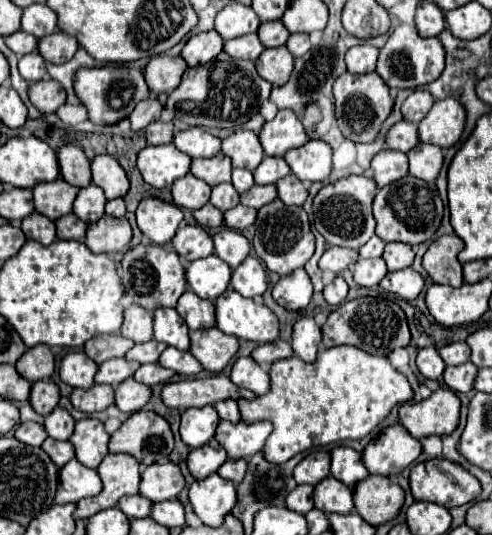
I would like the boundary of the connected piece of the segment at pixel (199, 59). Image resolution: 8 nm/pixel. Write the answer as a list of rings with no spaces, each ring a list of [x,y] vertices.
[[[209,30],[209,32],[193,34],[183,46],[181,58],[189,66],[201,66],[211,62],[221,50],[223,50],[223,38],[215,30]]]

